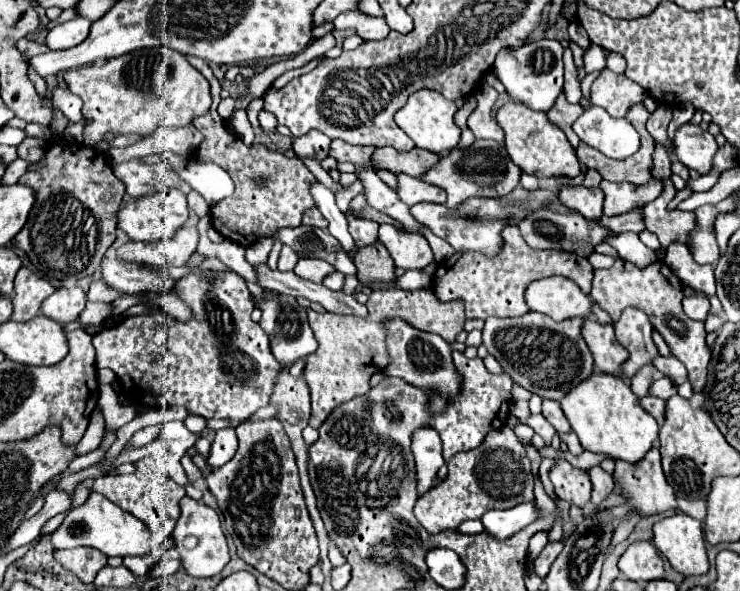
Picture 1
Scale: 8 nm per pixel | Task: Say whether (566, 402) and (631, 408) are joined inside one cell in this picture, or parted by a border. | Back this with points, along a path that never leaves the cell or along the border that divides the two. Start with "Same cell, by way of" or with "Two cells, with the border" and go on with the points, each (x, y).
Same cell, by way of (590, 407)

